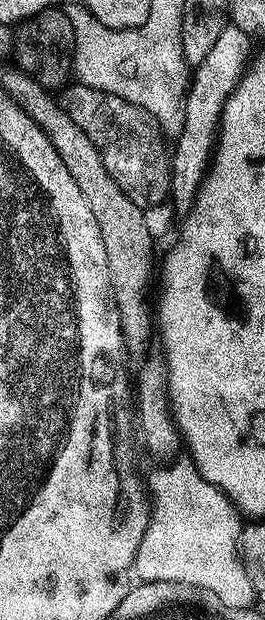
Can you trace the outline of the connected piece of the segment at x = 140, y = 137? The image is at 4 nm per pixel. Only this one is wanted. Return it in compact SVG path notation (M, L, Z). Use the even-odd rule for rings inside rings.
M70 84L61 94L61 106L72 118L76 128L80 128L80 132L84 132L84 136L88 136L92 144L96 144L96 152L100 152L104 168L108 168L124 196L128 196L132 204L143 208L161 207L165 203L162 201L165 198L167 201L171 193L172 162L168 157L167 139L158 126L158 121L148 112L144 112L144 108L120 96L112 96L103 90L93 90L91 86Z

